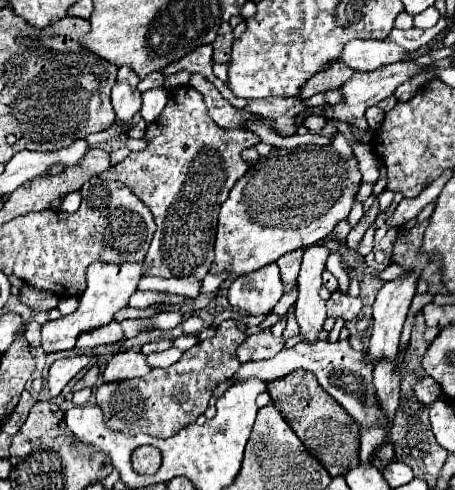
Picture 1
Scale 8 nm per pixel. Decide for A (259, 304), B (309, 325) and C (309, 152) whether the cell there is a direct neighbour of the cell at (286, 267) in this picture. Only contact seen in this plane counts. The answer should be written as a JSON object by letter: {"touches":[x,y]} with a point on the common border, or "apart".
{"A":{"touches":[280,276]},"B":{"touches":[299,267]},"C":{"touches":[288,252]}}

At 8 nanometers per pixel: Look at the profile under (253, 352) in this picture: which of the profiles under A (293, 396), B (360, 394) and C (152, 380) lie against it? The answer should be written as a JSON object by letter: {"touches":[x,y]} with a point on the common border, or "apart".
{"A":"apart","B":{"touches":[264,359]},"C":{"touches":[236,350]}}

